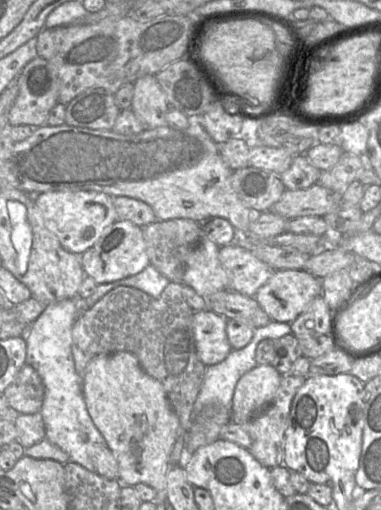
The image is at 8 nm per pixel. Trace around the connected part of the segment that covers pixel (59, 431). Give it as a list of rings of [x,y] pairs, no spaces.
[[[79,297],[50,304],[29,325],[23,338],[27,345],[26,363],[38,372],[45,388],[40,413],[45,425],[46,439],[65,451],[70,457],[70,462],[75,462],[88,471],[96,473],[96,468],[88,455],[88,448],[106,447],[107,443],[88,413],[81,380],[74,365],[72,329],[81,311],[82,299]]]

